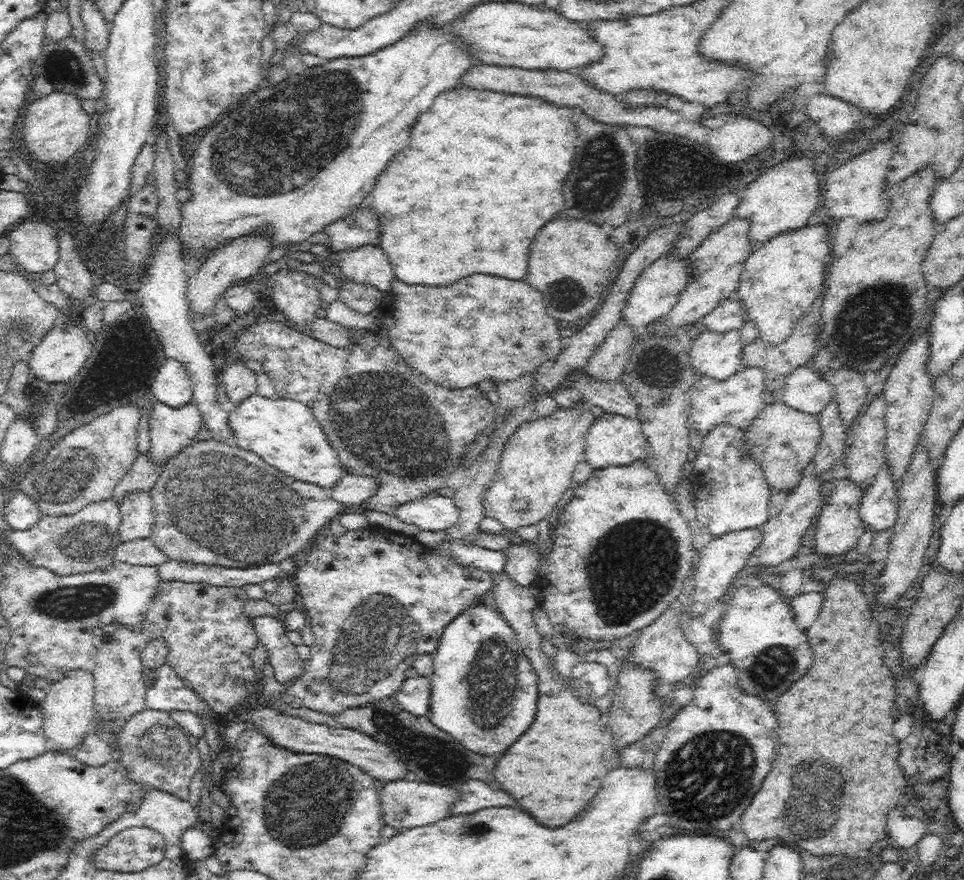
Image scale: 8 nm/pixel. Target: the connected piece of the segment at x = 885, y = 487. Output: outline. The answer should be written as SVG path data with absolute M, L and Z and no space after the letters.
M888 460L878 469L874 482L865 489L860 512L869 531L893 528L899 513L899 485Z

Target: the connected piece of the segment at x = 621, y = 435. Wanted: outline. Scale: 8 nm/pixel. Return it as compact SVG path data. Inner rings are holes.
M604 413L596 417L590 431L585 437L584 460L593 468L602 466L626 464L636 458L651 460L653 451L650 443L641 432L640 423L636 418L622 414Z

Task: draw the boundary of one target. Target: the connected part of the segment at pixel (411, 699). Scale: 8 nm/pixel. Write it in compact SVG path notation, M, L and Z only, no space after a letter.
M418 675L407 678L394 695L404 710L424 716L431 712L431 692L430 677Z

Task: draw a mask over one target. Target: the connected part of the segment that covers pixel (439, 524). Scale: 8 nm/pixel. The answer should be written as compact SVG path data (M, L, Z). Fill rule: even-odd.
M430 494L403 504L395 515L419 526L422 531L446 530L459 519L460 511L453 498Z

